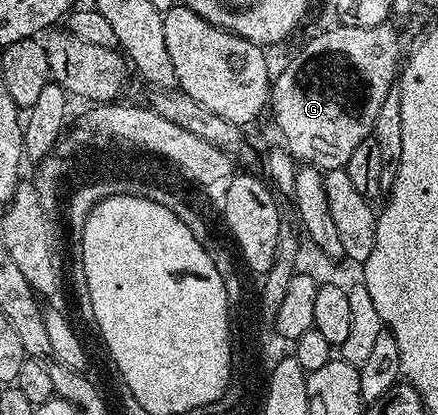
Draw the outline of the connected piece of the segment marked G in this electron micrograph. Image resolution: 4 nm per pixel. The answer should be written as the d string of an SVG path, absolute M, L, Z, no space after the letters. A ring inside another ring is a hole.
M389 22L371 27L334 25L335 28L313 37L280 73L276 73L269 93L269 110L296 161L323 172L344 168L357 146L372 135L377 114L387 92L395 86L403 60L399 34L392 26Z

